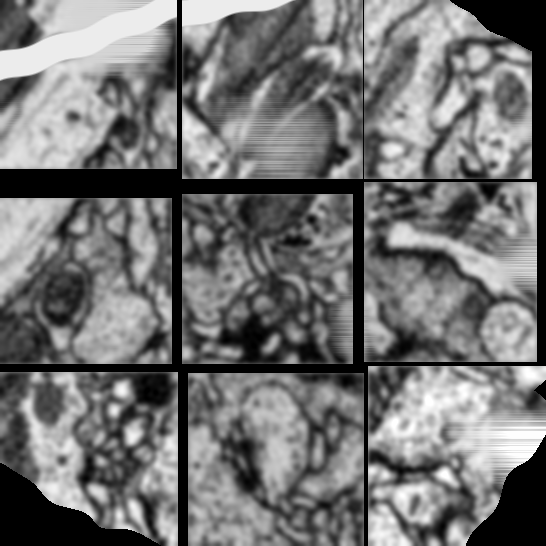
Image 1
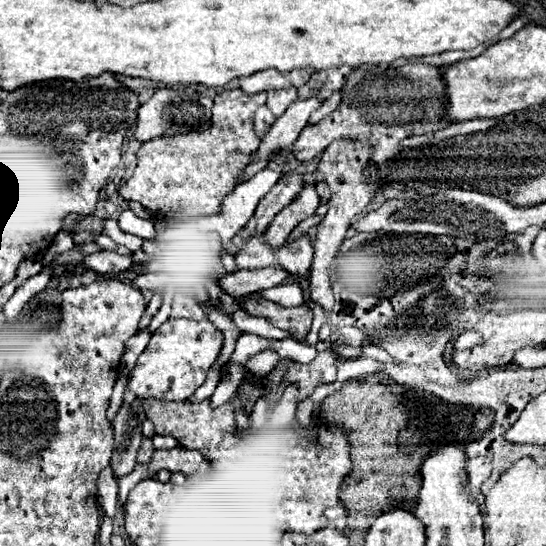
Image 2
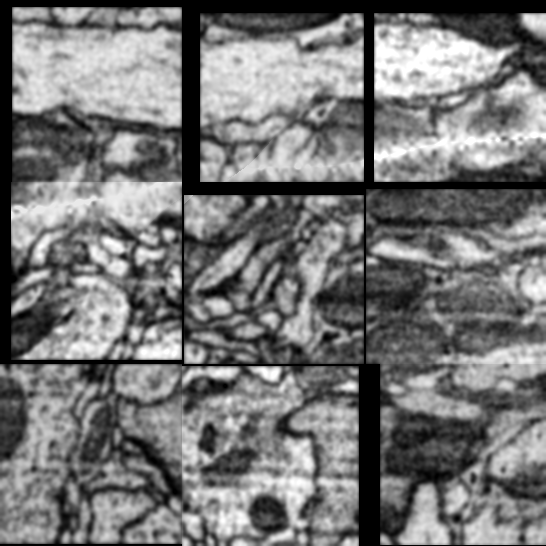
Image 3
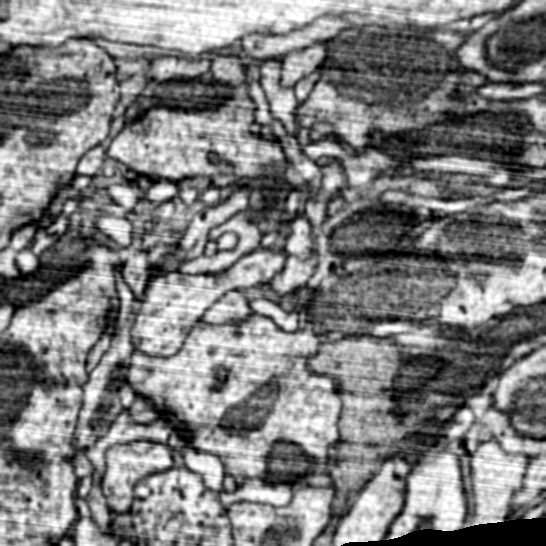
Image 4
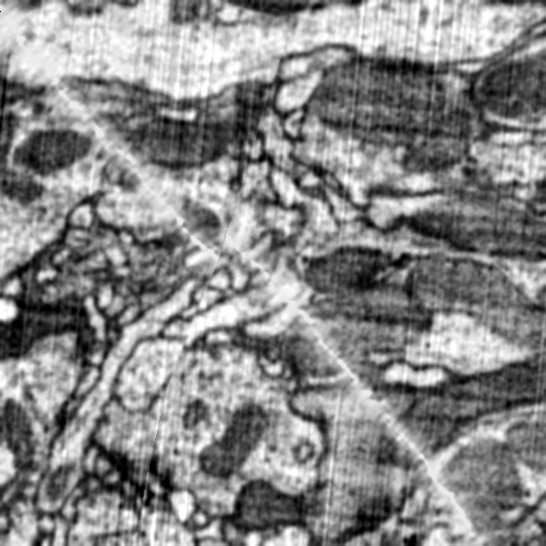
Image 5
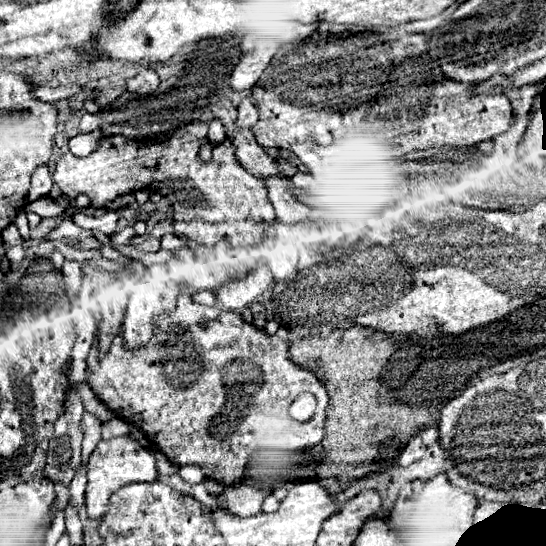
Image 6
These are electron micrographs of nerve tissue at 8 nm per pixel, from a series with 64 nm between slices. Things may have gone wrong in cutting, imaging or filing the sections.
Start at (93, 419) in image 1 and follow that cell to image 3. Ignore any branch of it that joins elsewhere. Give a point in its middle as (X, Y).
(63, 253)

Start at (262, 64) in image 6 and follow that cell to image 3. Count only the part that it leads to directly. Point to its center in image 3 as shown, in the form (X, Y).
(292, 138)

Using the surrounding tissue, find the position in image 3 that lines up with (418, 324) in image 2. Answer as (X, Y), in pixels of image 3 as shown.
(395, 355)

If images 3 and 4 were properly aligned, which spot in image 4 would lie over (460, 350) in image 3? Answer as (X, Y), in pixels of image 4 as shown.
(468, 286)

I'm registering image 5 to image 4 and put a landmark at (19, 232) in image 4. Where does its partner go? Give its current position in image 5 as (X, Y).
(2, 280)

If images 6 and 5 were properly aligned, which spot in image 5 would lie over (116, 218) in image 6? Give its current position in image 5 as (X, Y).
(154, 262)

